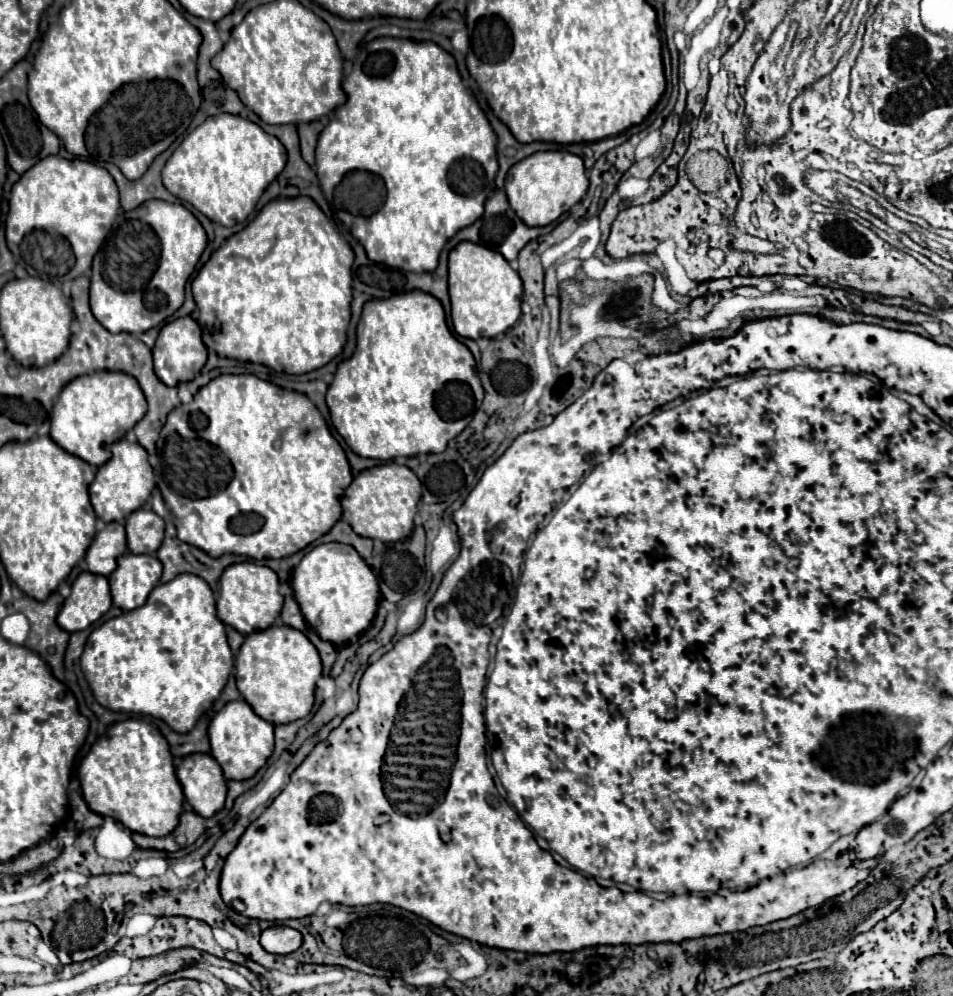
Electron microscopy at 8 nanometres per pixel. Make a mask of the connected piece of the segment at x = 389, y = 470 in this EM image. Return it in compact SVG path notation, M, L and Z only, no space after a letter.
M396 462L378 464L374 468L368 468L368 470L362 470L360 474L356 474L352 484L346 488L346 492L342 496L342 510L344 510L342 518L348 520L352 530L360 536L378 538L382 542L396 542L396 540L406 538L412 532L418 502L420 502L420 480L408 466L400 466Z

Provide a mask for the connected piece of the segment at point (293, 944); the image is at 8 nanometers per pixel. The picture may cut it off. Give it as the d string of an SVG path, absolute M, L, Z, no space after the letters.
M272 926L262 932L260 944L272 954L290 954L302 946L302 934L288 926Z

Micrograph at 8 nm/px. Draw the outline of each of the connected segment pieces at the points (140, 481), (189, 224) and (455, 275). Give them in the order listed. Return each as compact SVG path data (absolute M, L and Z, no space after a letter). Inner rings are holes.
M122 438L112 444L110 452L112 452L112 458L98 468L96 478L90 484L90 502L92 502L98 518L102 518L104 522L122 520L130 512L138 510L148 500L148 496L154 488L152 466L148 462L146 450L140 444L132 444L126 438Z
M148 200L130 212L120 212L92 262L90 308L96 320L110 332L130 334L142 334L164 322L182 306L186 280L206 242L202 224L182 204Z
M460 242L450 252L448 290L452 300L452 324L456 334L478 340L482 336L494 338L506 332L520 318L522 280L516 270L500 256L500 252L484 248L474 242Z

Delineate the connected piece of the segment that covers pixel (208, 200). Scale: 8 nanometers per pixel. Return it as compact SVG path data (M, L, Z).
M218 114L206 118L172 152L162 170L162 182L170 194L190 202L212 222L234 226L248 218L260 194L282 172L284 164L286 152L276 136L266 134L242 116Z

